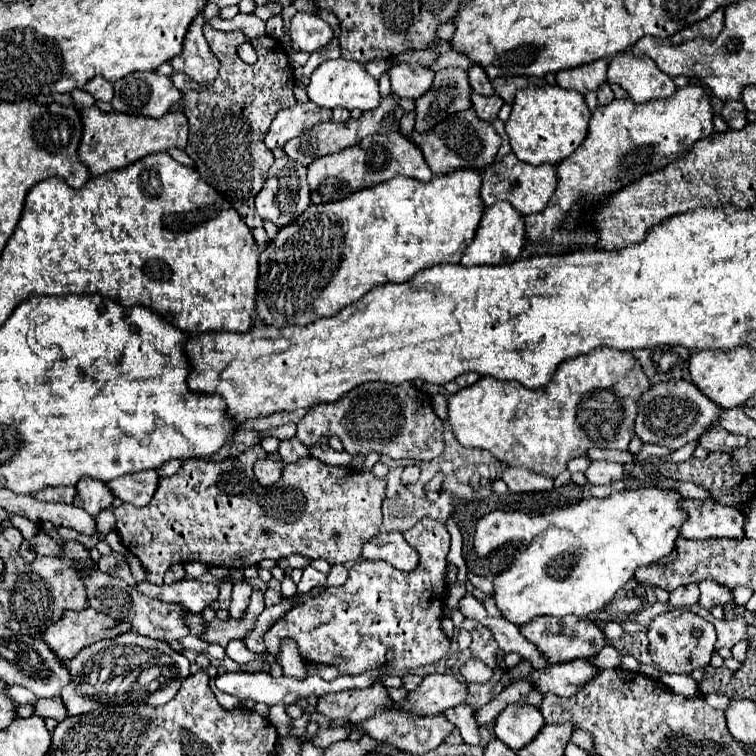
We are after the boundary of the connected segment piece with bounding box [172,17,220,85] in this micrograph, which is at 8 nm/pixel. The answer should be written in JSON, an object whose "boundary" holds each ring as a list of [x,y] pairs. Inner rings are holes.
{"boundary":[[[198,17],[192,23],[192,27],[184,39],[182,55],[172,59],[172,67],[178,73],[186,73],[192,81],[206,85],[218,77],[220,61],[216,61],[210,45],[206,43],[202,25],[204,25],[204,17]]]}

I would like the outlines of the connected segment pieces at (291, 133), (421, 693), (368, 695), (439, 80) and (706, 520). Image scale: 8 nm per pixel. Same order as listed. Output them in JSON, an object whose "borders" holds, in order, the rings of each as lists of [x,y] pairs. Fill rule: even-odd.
{"borders":[[[[296,103],[294,107],[290,109],[284,109],[276,115],[276,119],[272,121],[268,133],[266,133],[266,139],[264,143],[270,147],[270,149],[276,149],[276,147],[284,147],[286,141],[290,141],[292,137],[298,137],[300,133],[304,133],[306,129],[318,125],[318,123],[324,123],[324,121],[330,121],[332,117],[332,111],[330,109],[324,109],[324,107],[318,107],[314,103]]],[[[432,673],[426,675],[416,691],[410,691],[404,705],[394,705],[396,709],[406,709],[416,715],[438,715],[448,707],[462,703],[468,695],[468,685],[460,683],[452,673]]],[[[380,681],[368,689],[328,693],[318,701],[318,713],[326,715],[328,719],[366,721],[368,717],[386,711],[392,711],[392,699]]],[[[440,69],[434,75],[432,89],[428,89],[424,97],[416,99],[416,129],[426,131],[442,121],[446,115],[468,109],[472,105],[470,93],[472,87],[464,69]]],[[[698,499],[682,501],[682,507],[690,515],[680,529],[680,533],[686,539],[706,539],[706,537],[744,539],[744,515],[740,513],[740,509]]]]}

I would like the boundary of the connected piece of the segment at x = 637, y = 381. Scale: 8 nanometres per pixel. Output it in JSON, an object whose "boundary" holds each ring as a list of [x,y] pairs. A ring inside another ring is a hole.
{"boundary":[[[598,347],[594,349],[592,353],[588,355],[580,355],[580,357],[574,357],[574,359],[568,359],[564,361],[558,369],[556,369],[556,375],[552,377],[552,381],[546,385],[546,387],[540,387],[540,389],[528,389],[524,385],[520,385],[518,381],[498,381],[494,377],[480,377],[474,385],[470,387],[464,387],[460,389],[456,395],[450,397],[450,405],[448,405],[448,421],[454,429],[454,435],[456,439],[464,445],[464,447],[478,447],[478,449],[486,449],[490,451],[496,459],[500,459],[502,463],[510,465],[510,467],[524,467],[524,469],[530,469],[534,473],[540,473],[540,475],[548,475],[552,479],[556,479],[566,467],[568,467],[568,461],[574,459],[574,457],[580,457],[580,455],[586,455],[588,449],[592,447],[604,447],[604,449],[620,449],[620,451],[626,451],[628,449],[628,443],[632,441],[632,437],[636,435],[634,433],[634,419],[636,419],[636,413],[638,413],[638,399],[652,387],[652,383],[648,381],[648,377],[644,377],[644,371],[640,369],[640,361],[636,361],[632,357],[630,351],[616,351],[616,349],[610,349],[610,347]]]}

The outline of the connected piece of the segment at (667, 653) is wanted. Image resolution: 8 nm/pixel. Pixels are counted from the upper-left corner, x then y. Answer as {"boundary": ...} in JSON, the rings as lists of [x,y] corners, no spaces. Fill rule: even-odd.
{"boundary":[[[672,609],[662,615],[656,615],[648,627],[650,657],[660,671],[666,673],[690,673],[698,667],[706,667],[712,657],[716,643],[716,631],[710,621],[692,613],[690,609]]]}

